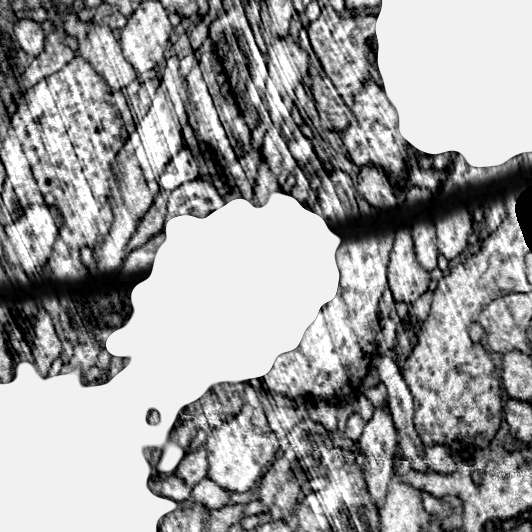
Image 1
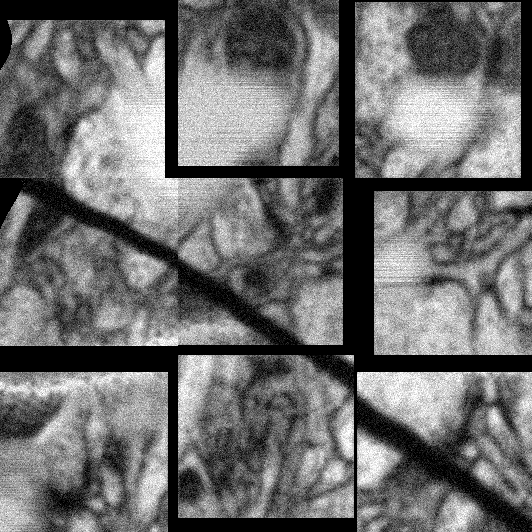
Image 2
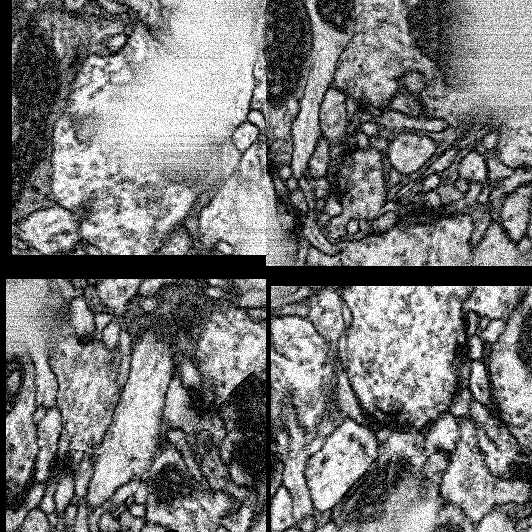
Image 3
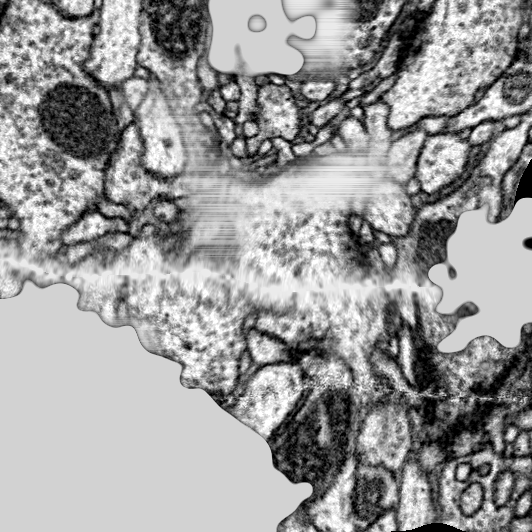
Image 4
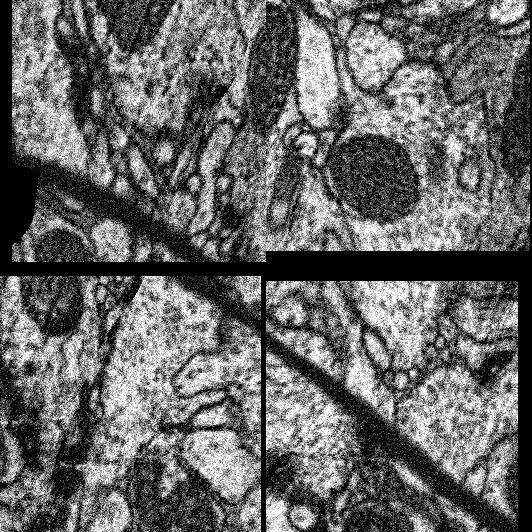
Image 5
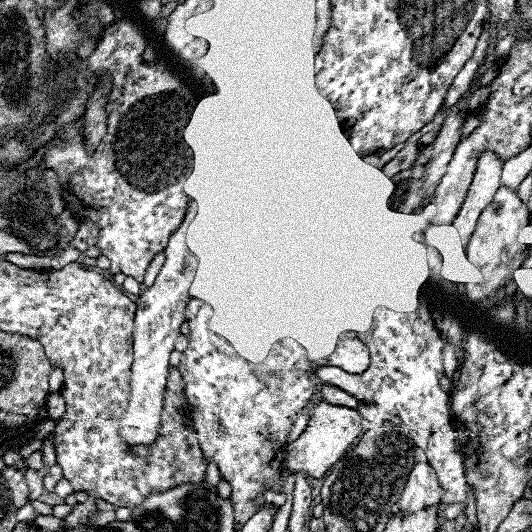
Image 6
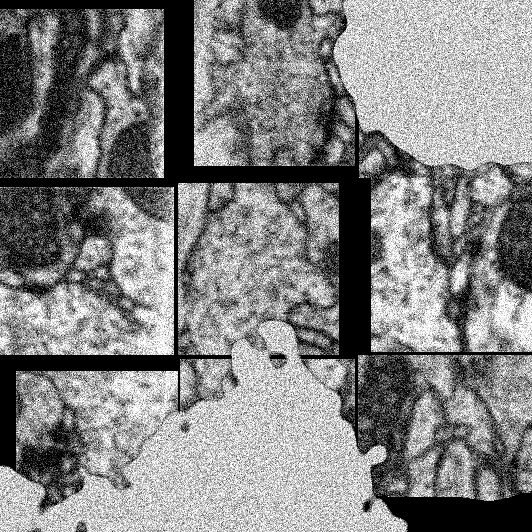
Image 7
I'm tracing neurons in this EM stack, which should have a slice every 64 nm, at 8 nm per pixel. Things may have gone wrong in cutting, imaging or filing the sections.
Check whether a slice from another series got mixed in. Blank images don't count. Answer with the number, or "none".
none

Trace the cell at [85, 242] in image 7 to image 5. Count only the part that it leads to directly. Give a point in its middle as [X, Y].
[447, 329]

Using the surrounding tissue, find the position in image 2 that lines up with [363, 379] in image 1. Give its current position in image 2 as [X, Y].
[465, 425]

